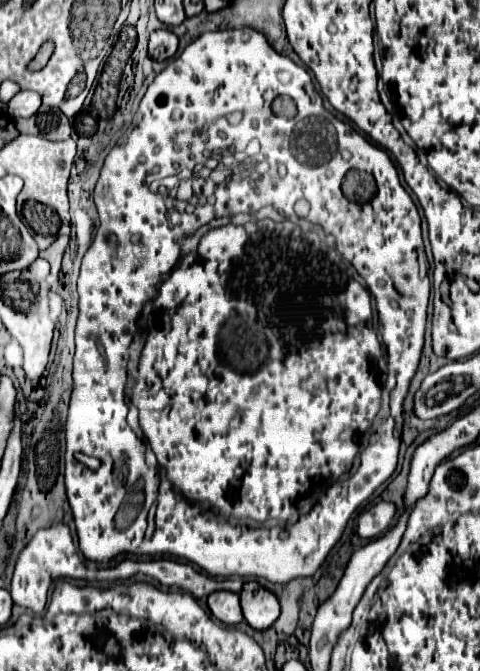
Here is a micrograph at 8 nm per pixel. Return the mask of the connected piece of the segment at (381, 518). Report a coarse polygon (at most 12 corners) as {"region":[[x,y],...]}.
{"region":[[393,502],[375,504],[359,516],[357,534],[375,538],[393,526]]}

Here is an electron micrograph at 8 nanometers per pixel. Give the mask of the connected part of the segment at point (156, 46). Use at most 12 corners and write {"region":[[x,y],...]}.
{"region":[[163,28],[149,36],[148,55],[169,60],[177,52],[177,36]]}

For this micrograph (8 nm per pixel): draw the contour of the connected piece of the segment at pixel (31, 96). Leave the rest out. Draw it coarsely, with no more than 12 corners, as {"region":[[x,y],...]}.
{"region":[[19,90],[9,102],[9,114],[29,118],[41,106],[33,90]]}

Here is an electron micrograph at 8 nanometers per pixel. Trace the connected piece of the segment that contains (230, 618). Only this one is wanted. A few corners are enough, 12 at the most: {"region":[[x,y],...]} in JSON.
{"region":[[213,592],[207,606],[227,626],[243,622],[235,592]]}

